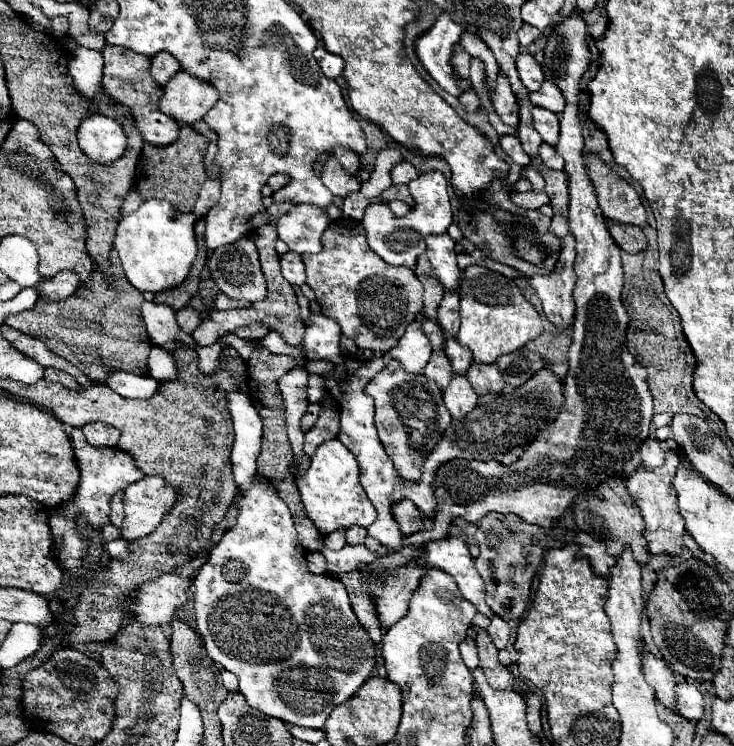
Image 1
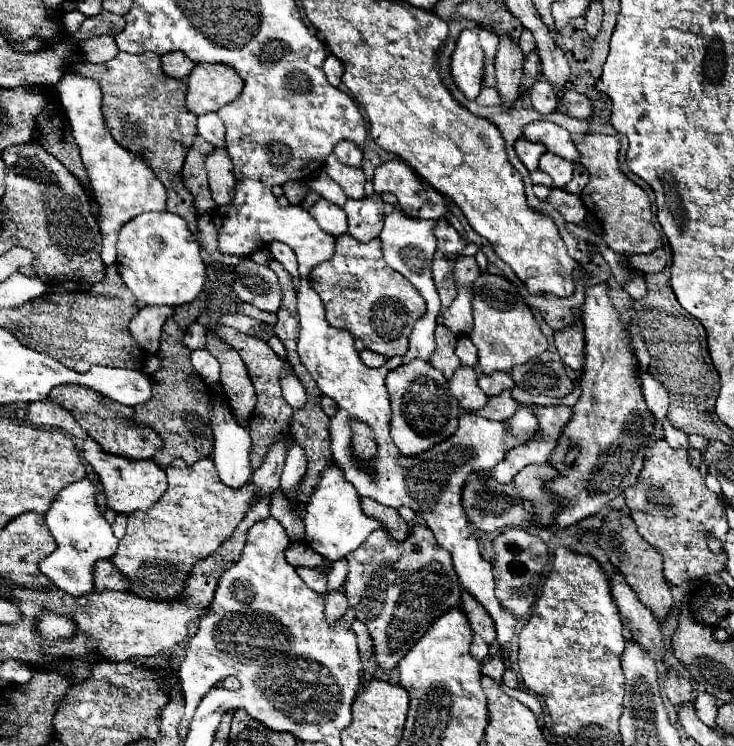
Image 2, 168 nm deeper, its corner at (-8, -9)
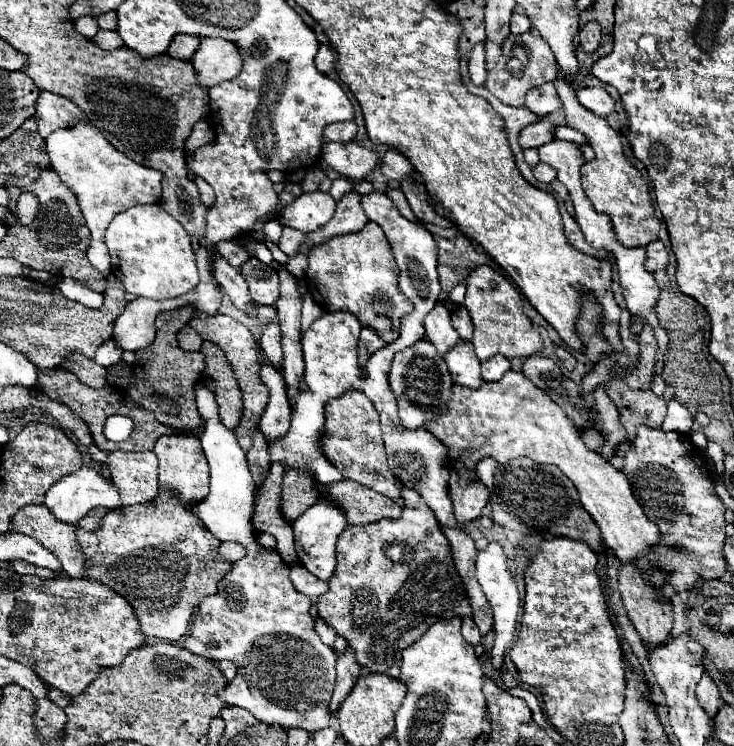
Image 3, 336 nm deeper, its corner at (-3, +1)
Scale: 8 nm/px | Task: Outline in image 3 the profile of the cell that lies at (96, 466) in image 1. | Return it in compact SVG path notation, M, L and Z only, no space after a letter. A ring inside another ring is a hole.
M97 446L89 454L99 464L107 464L111 480L121 492L121 504L145 504L157 496L157 456L155 452L103 452Z

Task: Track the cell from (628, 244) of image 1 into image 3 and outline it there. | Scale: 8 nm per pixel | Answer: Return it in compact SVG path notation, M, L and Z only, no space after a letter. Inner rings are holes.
M661 240L651 242L645 250L647 250L647 262L645 262L645 268L647 268L649 272L657 272L657 270L667 268L667 264L669 264L669 254L667 254L667 248L663 246Z

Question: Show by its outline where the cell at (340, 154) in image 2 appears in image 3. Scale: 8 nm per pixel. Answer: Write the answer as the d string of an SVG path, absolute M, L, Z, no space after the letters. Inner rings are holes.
M355 120L327 124L327 128L323 132L323 144L327 142L350 142L355 139L355 134L357 134Z

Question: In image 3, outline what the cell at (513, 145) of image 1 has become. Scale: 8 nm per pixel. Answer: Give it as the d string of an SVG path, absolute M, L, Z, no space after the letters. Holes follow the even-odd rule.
M539 120L535 124L529 124L527 128L521 130L521 136L519 136L521 148L523 150L525 148L539 148L539 146L551 142L555 128L557 128L557 124L551 120Z

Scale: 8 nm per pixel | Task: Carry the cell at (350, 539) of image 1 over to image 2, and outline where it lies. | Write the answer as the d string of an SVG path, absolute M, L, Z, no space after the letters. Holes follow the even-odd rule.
M416 524L410 536L398 546L392 546L384 538L384 532L376 530L364 544L360 544L352 554L348 554L346 560L350 564L350 572L346 576L342 590L348 598L348 606L356 608L356 618L368 626L370 636L374 640L376 660L384 670L392 670L404 658L404 654L412 648L412 644L422 638L422 634L440 614L444 614L454 606L460 606L462 586L452 568L450 554L436 544L432 530L424 524ZM392 568L394 568L394 576L386 576L386 572L390 572Z

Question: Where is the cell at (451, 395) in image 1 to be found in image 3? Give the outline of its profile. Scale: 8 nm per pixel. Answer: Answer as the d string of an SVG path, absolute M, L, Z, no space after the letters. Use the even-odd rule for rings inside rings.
M461 340L459 344L455 344L455 348L451 348L445 354L445 360L455 384L461 384L467 388L479 388L483 384L479 360L473 352L473 344Z

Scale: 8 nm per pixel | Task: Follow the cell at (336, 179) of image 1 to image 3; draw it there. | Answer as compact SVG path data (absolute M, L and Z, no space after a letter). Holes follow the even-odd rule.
M329 142L321 152L321 160L351 180L363 180L379 162L379 154L359 142Z

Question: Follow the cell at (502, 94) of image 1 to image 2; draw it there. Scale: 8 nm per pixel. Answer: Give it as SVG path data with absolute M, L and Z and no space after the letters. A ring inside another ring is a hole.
M500 38L498 56L496 56L496 90L500 90L500 98L504 98L506 110L512 110L512 102L516 102L516 86L520 84L524 54L516 48L508 38Z

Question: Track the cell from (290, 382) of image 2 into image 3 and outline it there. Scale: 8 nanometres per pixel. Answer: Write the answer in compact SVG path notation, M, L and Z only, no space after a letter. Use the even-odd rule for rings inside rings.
M267 324L263 328L263 336L259 340L263 352L269 356L271 364L275 364L275 368L281 370L281 362L283 362L283 350L281 350L281 330L277 324Z

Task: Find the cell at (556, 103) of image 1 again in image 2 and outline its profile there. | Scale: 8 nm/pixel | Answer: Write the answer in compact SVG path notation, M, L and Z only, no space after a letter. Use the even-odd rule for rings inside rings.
M566 90L560 98L558 98L558 106L556 112L566 114L570 118L590 118L592 114L592 104L584 94L578 94L574 90Z

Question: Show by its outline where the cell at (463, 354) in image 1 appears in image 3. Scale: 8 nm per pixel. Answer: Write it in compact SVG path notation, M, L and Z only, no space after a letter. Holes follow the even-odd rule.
M457 306L453 310L453 328L459 332L461 340L471 340L473 336L473 324L471 324L471 318L469 318L469 312L465 306Z

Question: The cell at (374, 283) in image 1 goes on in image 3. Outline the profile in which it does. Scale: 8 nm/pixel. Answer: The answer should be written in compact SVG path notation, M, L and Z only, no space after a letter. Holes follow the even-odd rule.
M367 222L359 232L333 236L329 242L315 246L309 254L305 282L313 300L327 312L351 312L357 320L379 334L381 340L399 338L401 316L413 312L413 304L397 286L399 268L385 240L383 230L375 222Z

